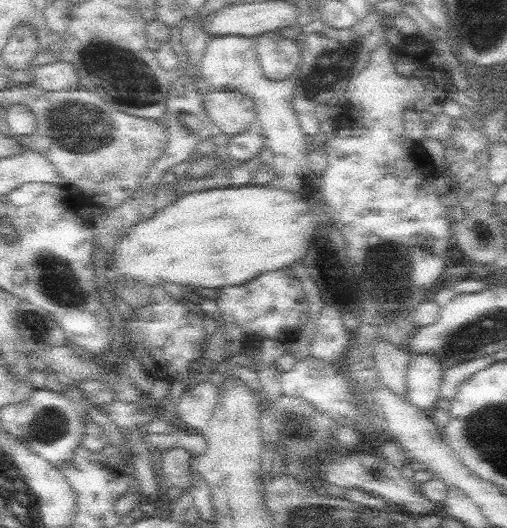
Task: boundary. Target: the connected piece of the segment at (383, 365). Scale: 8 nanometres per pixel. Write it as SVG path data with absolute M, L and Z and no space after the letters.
M377 339L373 356L379 380L394 394L406 398L406 376L412 358L408 349L393 341Z

